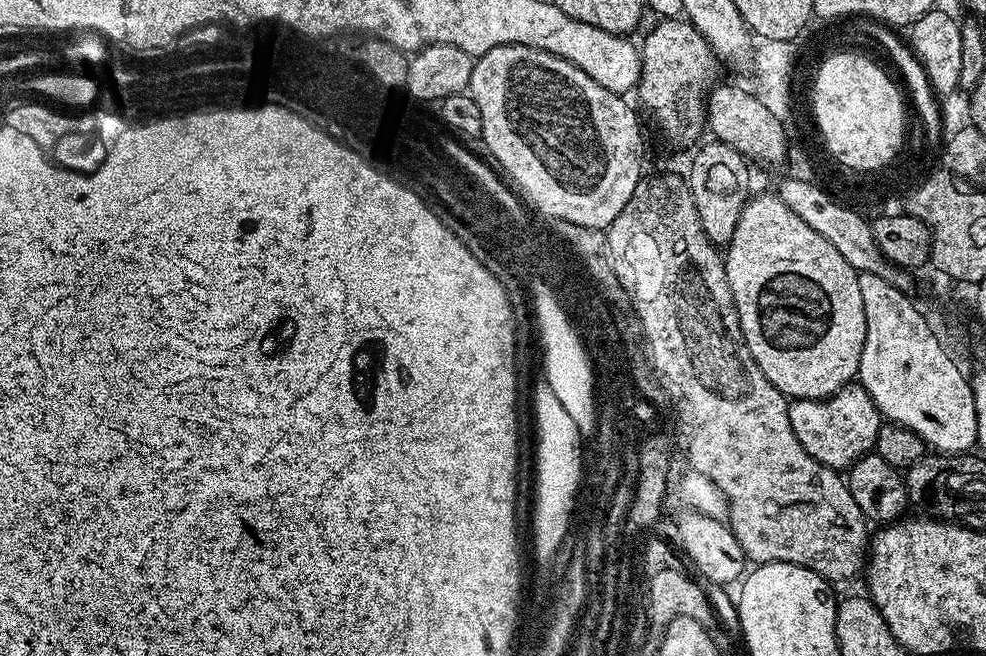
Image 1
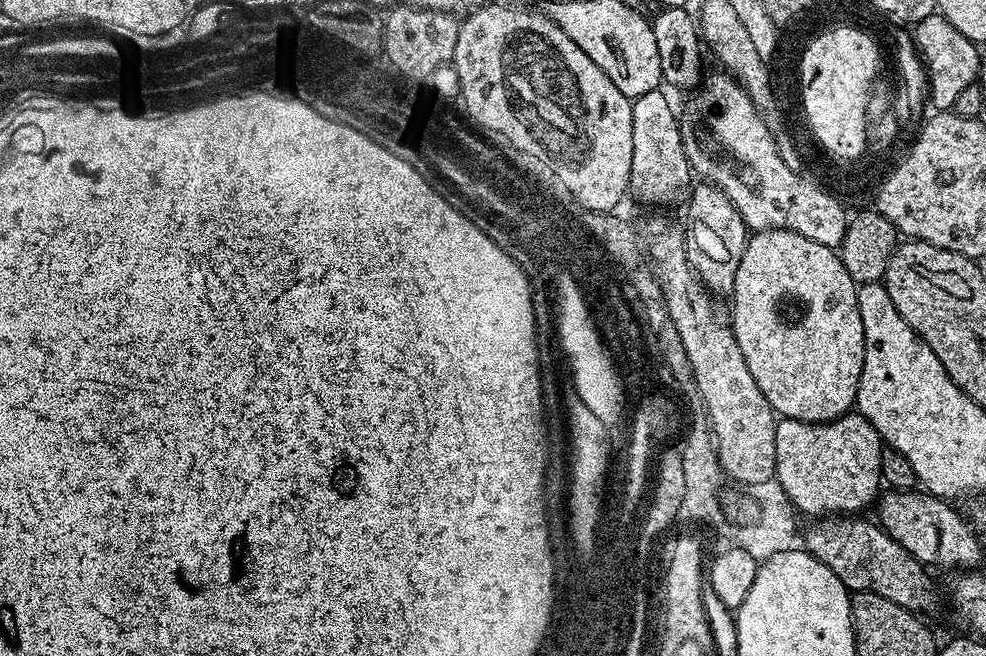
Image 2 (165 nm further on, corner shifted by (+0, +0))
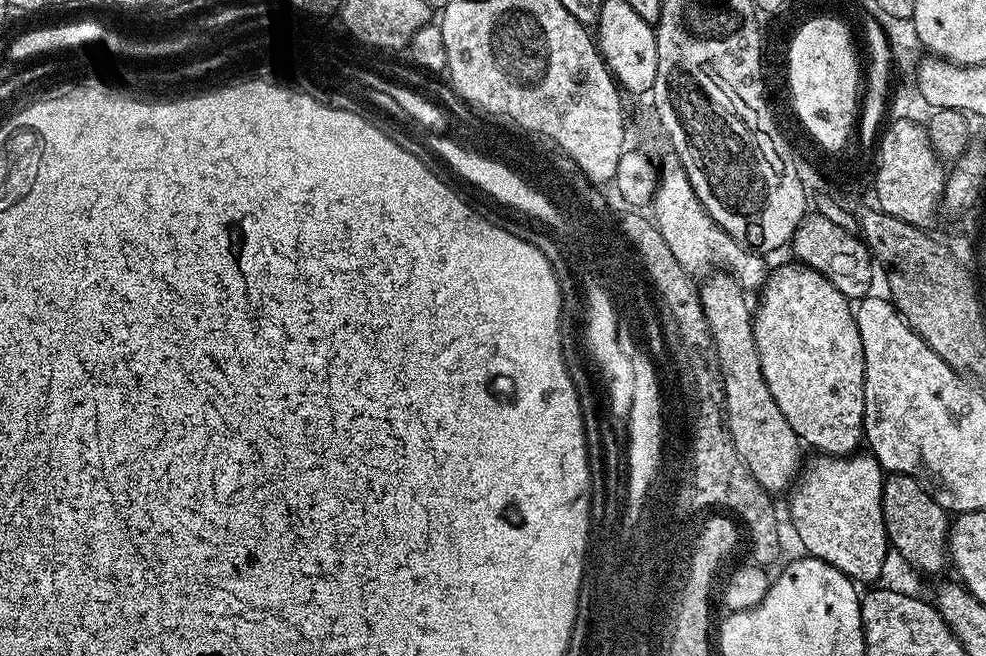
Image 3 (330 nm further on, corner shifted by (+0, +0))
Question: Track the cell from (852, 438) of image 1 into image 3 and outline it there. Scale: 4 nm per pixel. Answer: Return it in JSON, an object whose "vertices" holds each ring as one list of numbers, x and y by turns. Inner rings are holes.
{"vertices":[[871,454,851,456,813,455,813,460,799,473,792,496,792,528,800,539,803,551,837,568,853,582,876,580,884,572,884,559,890,556,890,545,886,526,882,518,882,490,886,479,885,469,880,467]]}

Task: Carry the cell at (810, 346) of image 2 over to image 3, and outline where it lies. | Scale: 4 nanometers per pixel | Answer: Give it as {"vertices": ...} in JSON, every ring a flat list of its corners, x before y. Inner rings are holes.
{"vertices":[[799,262,784,264,781,268,773,267,769,271,764,287,759,289,760,305,757,303,754,308,752,325,754,326,754,342,758,346,758,362,762,362,762,378,766,378,766,386,770,386,770,394,774,394,774,402,778,402,778,410,786,414,786,422,794,430,794,434,805,445,808,444,817,453,825,456,851,456,857,451,856,448,864,440,864,351,862,350,862,338,858,334,856,325,856,313,853,305,822,274,818,274,812,268,805,268]]}

